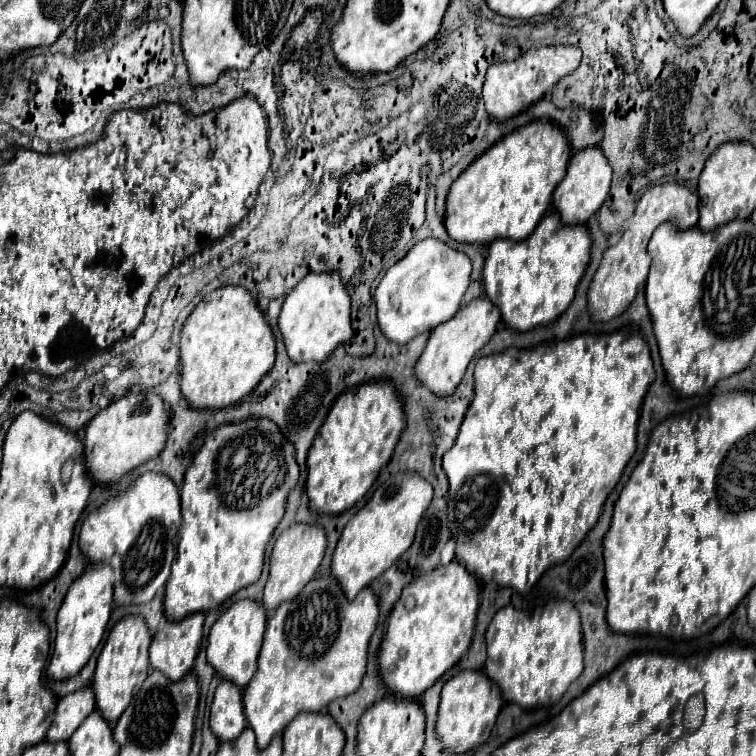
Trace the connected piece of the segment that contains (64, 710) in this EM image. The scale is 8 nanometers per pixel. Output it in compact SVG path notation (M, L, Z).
M90 686L80 688L68 696L62 696L56 706L54 722L48 730L48 742L68 740L72 732L82 724L82 720L96 710L96 696Z

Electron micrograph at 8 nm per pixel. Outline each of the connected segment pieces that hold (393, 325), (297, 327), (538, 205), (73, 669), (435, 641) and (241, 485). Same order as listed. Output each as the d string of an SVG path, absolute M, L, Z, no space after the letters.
M436 238L420 240L412 250L396 262L380 280L374 302L382 334L396 344L406 344L424 330L450 320L462 304L462 296L470 284L470 260Z
M320 272L308 274L296 284L296 288L286 296L278 326L284 336L284 344L290 360L310 362L324 360L338 344L344 344L352 338L350 326L350 298L348 290L340 280L340 272Z
M534 120L504 138L500 138L492 148L488 148L480 158L476 158L452 184L448 200L446 200L446 230L448 236L456 242L468 244L488 244L496 238L508 240L526 240L530 232L536 228L540 218L550 206L552 192L564 180L566 168L570 162L572 150L568 144L568 136L556 128L550 120Z
M90 564L82 576L78 576L62 602L58 612L58 630L54 640L54 654L48 664L48 678L64 680L78 674L100 644L108 618L112 612L112 576L104 564Z
M456 560L408 584L394 604L378 654L384 684L404 698L418 698L470 648L478 606L478 580Z
M246 418L206 434L202 448L196 452L184 476L180 540L164 598L168 620L182 620L186 614L206 612L220 606L232 594L252 586L260 578L266 546L284 516L286 498L296 486L298 476L300 472L292 442L286 440L280 428L268 418Z

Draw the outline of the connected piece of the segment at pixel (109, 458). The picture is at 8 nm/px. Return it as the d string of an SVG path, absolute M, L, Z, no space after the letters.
M154 390L126 394L100 410L86 426L84 454L88 472L98 482L118 482L124 474L154 460L164 450L170 428L170 408Z

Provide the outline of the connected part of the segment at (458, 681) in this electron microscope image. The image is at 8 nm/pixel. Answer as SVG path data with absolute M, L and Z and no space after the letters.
M464 670L450 678L442 688L442 700L438 708L436 720L436 734L446 752L462 754L470 748L484 744L490 736L490 730L496 722L496 716L502 708L502 692L488 680L484 672L478 670Z

